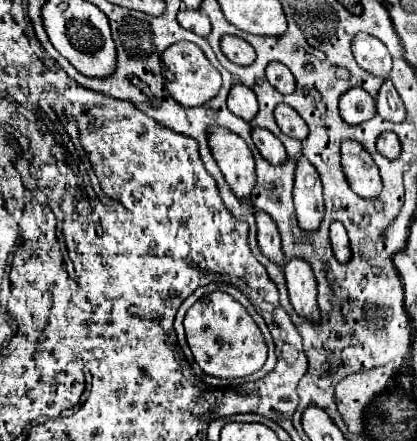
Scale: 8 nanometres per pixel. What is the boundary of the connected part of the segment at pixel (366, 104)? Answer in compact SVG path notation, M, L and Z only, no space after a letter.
M351 88L341 96L339 112L347 124L355 126L375 116L375 100L363 88Z

